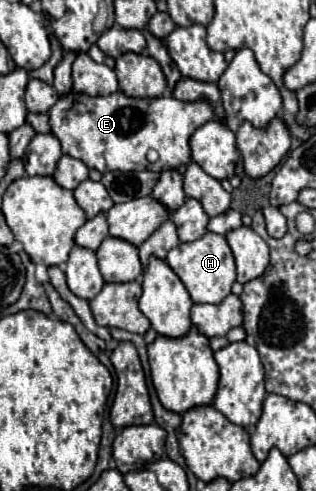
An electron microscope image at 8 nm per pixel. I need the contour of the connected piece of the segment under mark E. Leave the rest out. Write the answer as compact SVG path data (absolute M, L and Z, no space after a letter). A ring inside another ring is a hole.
M79 92L65 94L57 100L57 104L49 110L49 126L51 134L59 138L63 154L77 158L87 164L87 168L103 172L139 172L139 170L153 170L153 172L163 172L163 170L173 170L177 166L189 164L191 160L191 150L189 150L189 138L191 134L203 126L205 122L213 120L213 108L207 102L181 102L173 96L161 96L153 100L145 98L129 98L123 92L115 92L109 96L87 96ZM155 150L157 160L149 160L147 154Z

